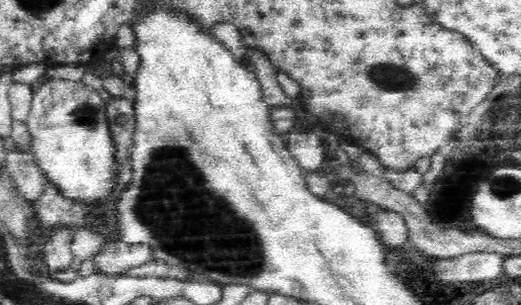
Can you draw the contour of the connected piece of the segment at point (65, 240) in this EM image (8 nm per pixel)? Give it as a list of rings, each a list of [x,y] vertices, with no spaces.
[[[56,227],[50,230],[51,238],[44,246],[45,263],[50,273],[67,269],[76,265],[73,257],[72,246],[76,230],[73,227]]]

